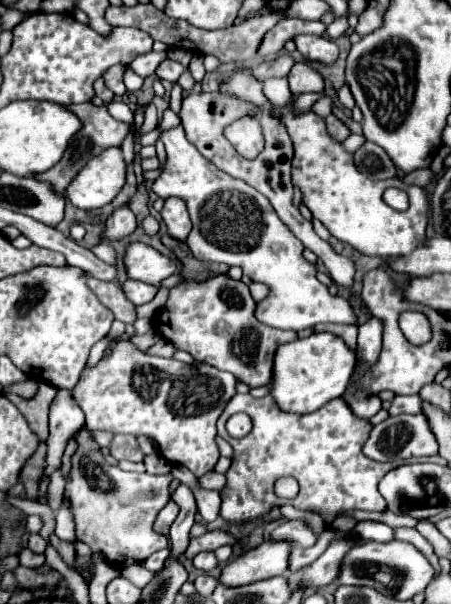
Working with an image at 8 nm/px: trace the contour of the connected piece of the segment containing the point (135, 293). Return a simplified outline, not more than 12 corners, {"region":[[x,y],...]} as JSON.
{"region":[[132,279],[122,285],[130,303],[144,305],[154,299],[158,287]]}

